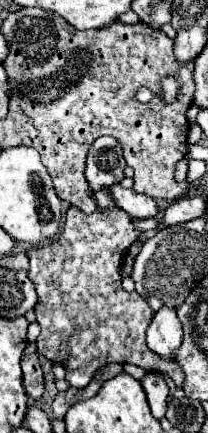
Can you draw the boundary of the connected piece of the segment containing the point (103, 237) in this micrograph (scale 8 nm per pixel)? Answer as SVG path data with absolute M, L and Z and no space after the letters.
M69 207L65 229L53 239L51 243L45 243L41 247L33 247L29 255L29 279L35 283L39 301L35 305L37 323L41 325L41 335L37 337L37 353L61 361L67 371L67 381L71 387L83 389L89 385L95 371L101 369L107 363L133 363L145 371L159 371L167 373L177 387L183 385L183 371L177 363L169 359L161 359L159 355L153 355L149 347L145 345L145 329L153 319L153 309L139 293L127 293L121 287L121 265L123 257L127 255L127 249L131 243L139 237L139 231L133 229L127 213L123 209L117 211L93 211L93 213L81 213L77 207Z

